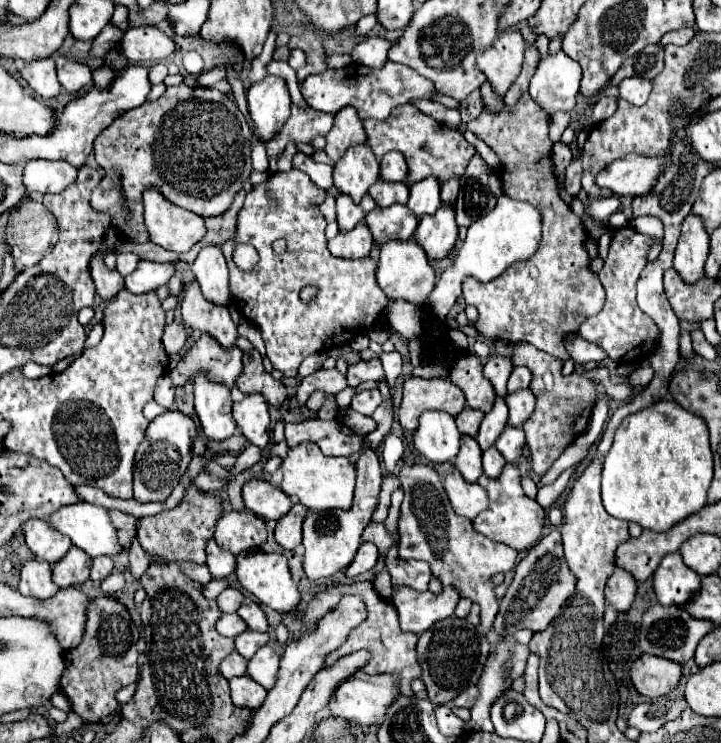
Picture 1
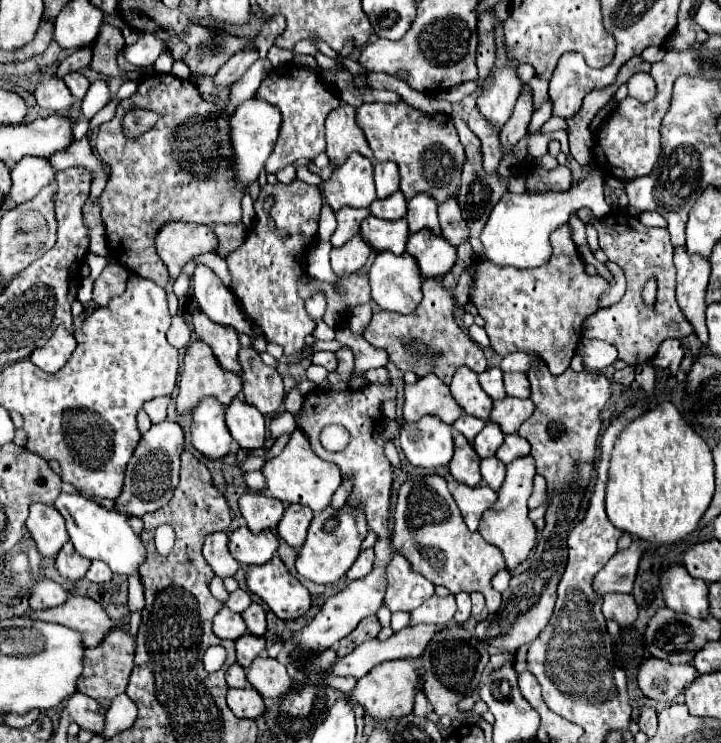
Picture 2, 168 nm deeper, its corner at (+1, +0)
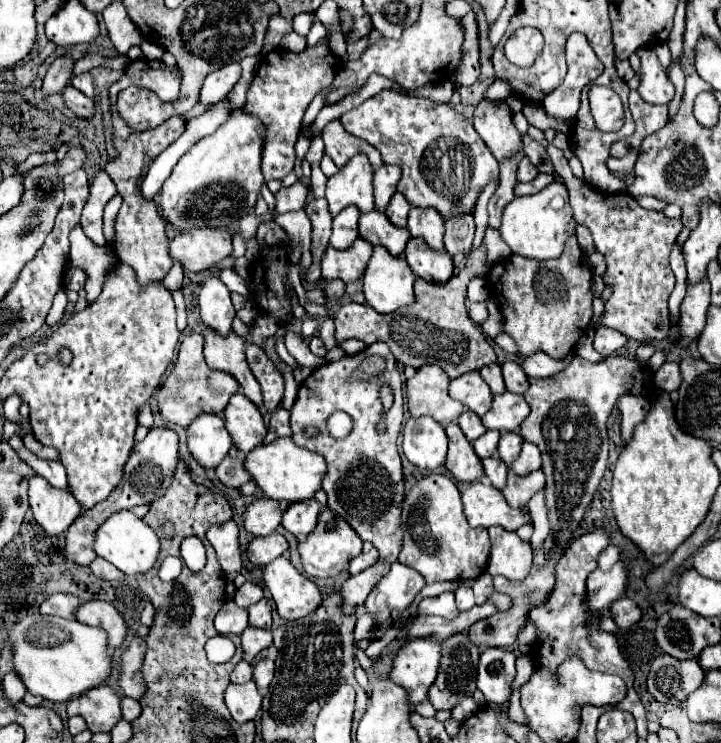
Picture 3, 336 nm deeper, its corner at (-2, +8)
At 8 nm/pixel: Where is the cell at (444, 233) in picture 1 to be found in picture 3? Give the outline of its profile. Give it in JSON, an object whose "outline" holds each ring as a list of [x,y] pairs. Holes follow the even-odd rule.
{"outline":[[[410,239],[404,251],[404,259],[416,277],[432,283],[446,283],[454,271],[452,257],[446,251],[432,251],[426,247],[424,239]]]}

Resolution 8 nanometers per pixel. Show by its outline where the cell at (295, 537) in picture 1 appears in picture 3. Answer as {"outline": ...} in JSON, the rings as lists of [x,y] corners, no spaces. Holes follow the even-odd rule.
{"outline":[[[316,499],[292,503],[284,511],[282,527],[286,531],[290,531],[292,535],[296,535],[296,537],[306,537],[316,527],[318,513],[320,513],[320,505],[316,503]]]}

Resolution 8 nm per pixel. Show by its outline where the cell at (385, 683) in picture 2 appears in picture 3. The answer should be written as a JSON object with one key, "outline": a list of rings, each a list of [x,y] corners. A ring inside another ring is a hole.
{"outline":[[[412,639],[408,641],[392,661],[390,679],[404,687],[410,695],[410,705],[420,703],[428,695],[428,687],[434,683],[440,665],[440,643],[436,639]]]}

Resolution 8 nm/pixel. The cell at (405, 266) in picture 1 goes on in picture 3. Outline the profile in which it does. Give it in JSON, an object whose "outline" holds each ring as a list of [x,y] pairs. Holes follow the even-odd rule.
{"outline":[[[376,247],[364,273],[366,303],[378,313],[392,313],[414,301],[414,275],[404,257],[392,257],[384,247]]]}

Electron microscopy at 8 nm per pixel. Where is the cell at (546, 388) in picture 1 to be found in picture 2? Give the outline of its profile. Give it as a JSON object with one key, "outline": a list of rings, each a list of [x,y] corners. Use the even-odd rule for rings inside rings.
{"outline":[[[533,355],[533,365],[531,365],[527,377],[531,381],[531,399],[535,403],[535,413],[519,427],[517,433],[531,443],[531,457],[535,459],[535,469],[539,475],[545,477],[551,501],[549,501],[547,515],[545,515],[545,529],[539,531],[537,545],[529,557],[531,567],[511,579],[507,591],[503,593],[501,609],[495,615],[489,615],[485,621],[481,621],[475,629],[479,641],[483,641],[491,647],[497,647],[499,651],[511,651],[511,653],[515,653],[523,643],[531,643],[533,639],[537,639],[537,635],[543,631],[543,627],[549,623],[549,619],[553,615],[553,607],[555,607],[555,599],[557,599],[557,583],[561,581],[561,575],[563,575],[565,563],[567,563],[565,539],[571,529],[571,523],[577,519],[577,511],[579,511],[585,487],[589,485],[589,481],[593,477],[595,443],[597,443],[599,431],[601,431],[599,413],[605,407],[607,399],[611,397],[611,383],[605,375],[589,373],[589,371],[575,373],[573,369],[567,369],[561,375],[551,375],[549,367],[545,367],[545,361],[539,355]]]}

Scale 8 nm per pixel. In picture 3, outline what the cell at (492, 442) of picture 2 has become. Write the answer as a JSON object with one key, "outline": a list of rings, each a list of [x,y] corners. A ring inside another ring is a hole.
{"outline":[[[486,431],[486,435],[482,435],[480,439],[476,439],[472,443],[472,447],[474,447],[474,451],[476,451],[476,455],[480,459],[486,459],[486,457],[490,457],[490,455],[496,453],[498,439],[500,439],[500,433],[498,431]]]}

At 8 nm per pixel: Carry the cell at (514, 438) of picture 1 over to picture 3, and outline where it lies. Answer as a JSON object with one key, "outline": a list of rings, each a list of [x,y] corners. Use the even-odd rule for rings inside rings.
{"outline":[[[504,433],[498,443],[498,455],[506,465],[510,465],[520,455],[520,447],[522,447],[522,437],[518,433]]]}

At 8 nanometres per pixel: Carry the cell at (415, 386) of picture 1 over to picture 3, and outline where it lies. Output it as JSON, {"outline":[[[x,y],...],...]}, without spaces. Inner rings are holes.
{"outline":[[[424,365],[416,371],[412,379],[406,381],[406,397],[408,411],[412,417],[432,417],[442,427],[448,423],[456,423],[464,405],[460,401],[452,401],[448,395],[448,375],[444,369],[436,365]]]}

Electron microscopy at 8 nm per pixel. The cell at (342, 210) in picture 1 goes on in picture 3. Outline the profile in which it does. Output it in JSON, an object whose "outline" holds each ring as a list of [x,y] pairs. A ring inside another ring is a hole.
{"outline":[[[346,207],[342,213],[334,217],[330,245],[334,249],[348,249],[358,239],[358,217],[360,211],[356,207]]]}

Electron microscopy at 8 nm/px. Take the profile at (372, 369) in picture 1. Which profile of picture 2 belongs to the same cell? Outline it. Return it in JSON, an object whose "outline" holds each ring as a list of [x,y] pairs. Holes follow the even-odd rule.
{"outline":[[[317,351],[317,353],[313,353],[313,359],[311,361],[315,365],[323,365],[327,371],[335,371],[337,365],[339,365],[335,353],[331,353],[331,351]]]}

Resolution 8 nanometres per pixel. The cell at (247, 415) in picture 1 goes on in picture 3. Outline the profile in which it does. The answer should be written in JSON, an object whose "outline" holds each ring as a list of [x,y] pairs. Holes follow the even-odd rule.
{"outline":[[[242,393],[230,397],[224,411],[224,421],[234,447],[242,453],[250,453],[254,447],[258,447],[266,435],[266,425],[258,407]]]}

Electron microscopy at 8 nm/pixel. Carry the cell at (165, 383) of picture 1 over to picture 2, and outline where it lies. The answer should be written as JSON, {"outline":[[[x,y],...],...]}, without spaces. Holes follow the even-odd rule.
{"outline":[[[165,395],[165,397],[157,397],[157,399],[147,401],[147,403],[143,405],[143,409],[147,411],[147,415],[151,417],[153,423],[159,423],[159,421],[163,421],[163,419],[167,417],[167,407],[169,407],[169,403],[171,403],[171,397]]]}

